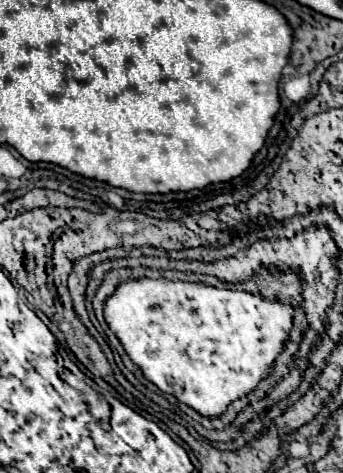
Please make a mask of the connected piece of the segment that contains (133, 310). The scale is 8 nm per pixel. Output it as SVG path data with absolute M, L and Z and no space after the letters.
M152 277L122 279L104 303L104 317L110 331L118 337L134 365L142 369L142 375L160 391L174 395L180 403L186 403L208 419L226 413L232 401L252 393L272 373L274 361L290 339L292 315L294 309L290 305L278 299L264 299L260 293Z

